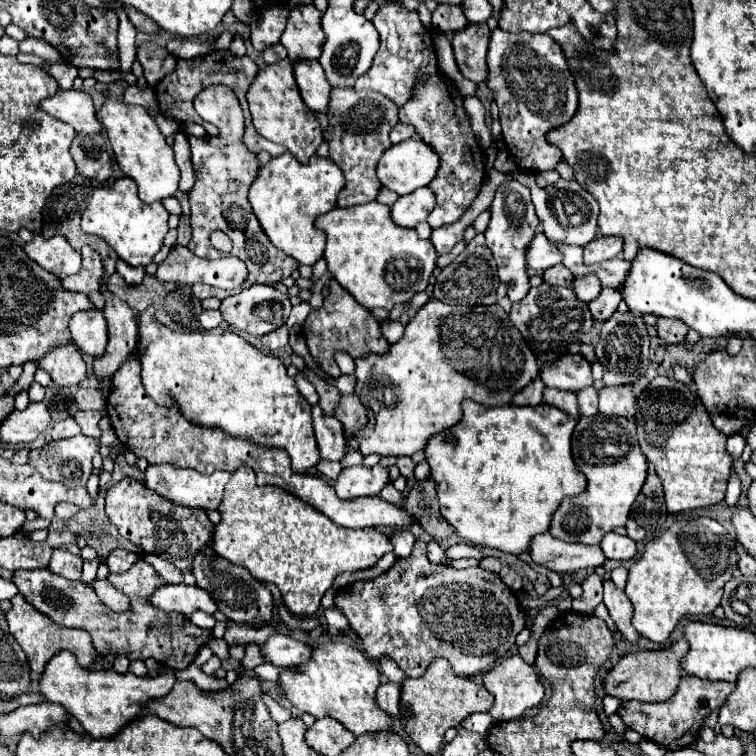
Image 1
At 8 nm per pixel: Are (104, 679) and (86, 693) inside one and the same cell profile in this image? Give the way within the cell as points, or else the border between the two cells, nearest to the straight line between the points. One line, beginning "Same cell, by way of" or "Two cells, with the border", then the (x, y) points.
Same cell, by way of (94, 689)

